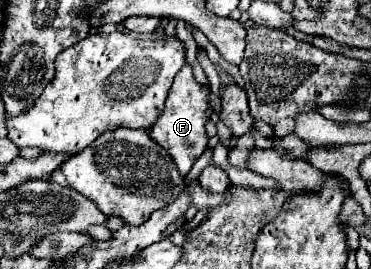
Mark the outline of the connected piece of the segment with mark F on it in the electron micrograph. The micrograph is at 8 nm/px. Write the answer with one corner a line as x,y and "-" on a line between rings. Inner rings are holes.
185,65
175,77
175,83
169,91
169,97
167,97
167,103
165,103
165,109
163,109
161,117
157,119
157,123
149,131
149,137
173,157
173,161
177,163
177,169
181,171
181,175
189,173
193,163
201,157
201,153
207,147
205,123
211,115
211,105
207,101
207,95
209,95
209,89
199,85
195,81
193,73
191,73
191,67

